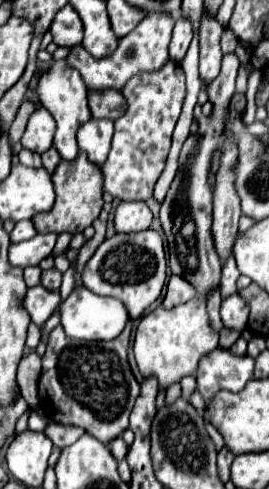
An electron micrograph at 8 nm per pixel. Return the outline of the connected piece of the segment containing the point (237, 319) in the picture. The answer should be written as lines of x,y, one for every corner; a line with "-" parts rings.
233,293
223,299
221,303
221,321
229,329
243,331
247,327
247,317
249,317
249,307
245,299
239,293

